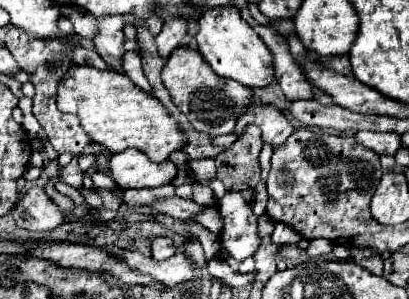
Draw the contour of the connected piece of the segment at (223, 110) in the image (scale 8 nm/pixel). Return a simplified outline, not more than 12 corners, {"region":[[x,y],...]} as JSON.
{"region":[[195,48],[173,50],[163,82],[193,128],[231,134],[257,104]]}

